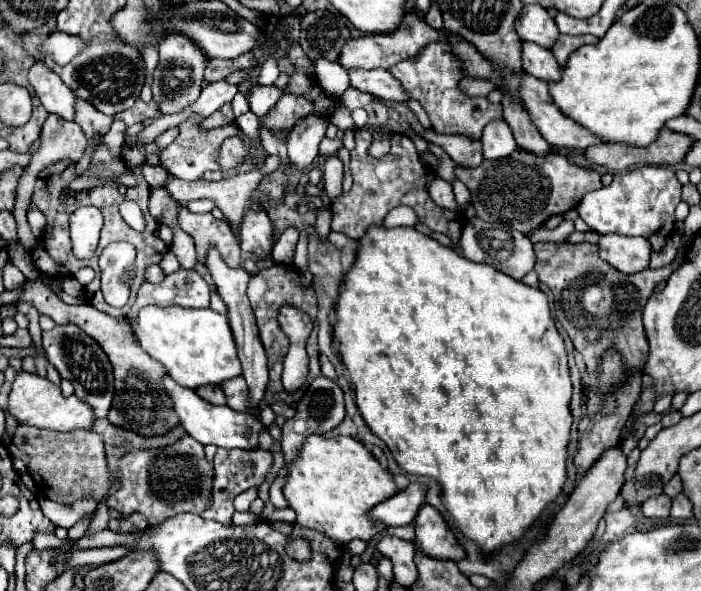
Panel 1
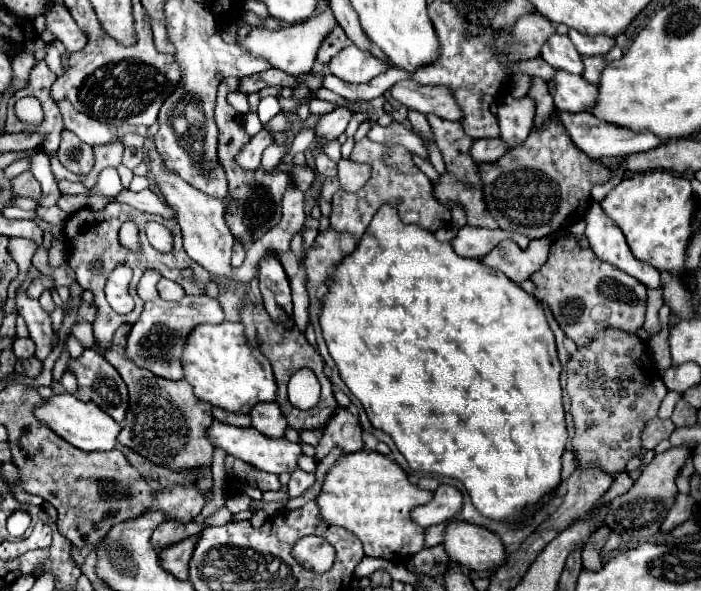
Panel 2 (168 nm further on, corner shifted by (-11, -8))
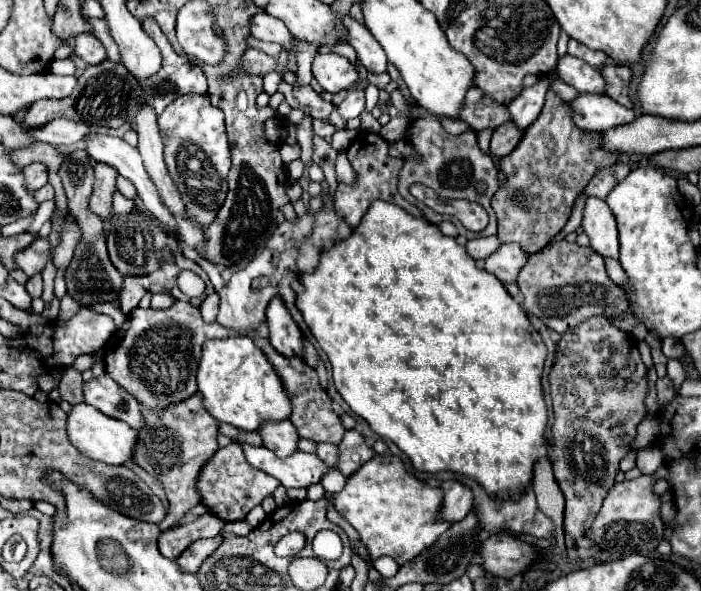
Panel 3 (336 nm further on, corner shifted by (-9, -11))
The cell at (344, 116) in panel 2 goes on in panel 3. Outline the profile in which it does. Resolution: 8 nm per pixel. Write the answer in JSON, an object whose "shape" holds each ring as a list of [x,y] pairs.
{"shape":[[[353,87],[347,93],[345,101],[337,109],[339,109],[339,113],[341,113],[341,117],[345,121],[349,121],[353,117],[359,117],[363,113],[363,109],[365,109],[365,91],[363,91],[363,87]]]}

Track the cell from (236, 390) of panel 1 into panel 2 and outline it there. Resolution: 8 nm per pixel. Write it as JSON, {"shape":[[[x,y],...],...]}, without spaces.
{"shape":[[[263,402],[251,410],[253,428],[269,438],[283,438],[287,430],[287,420],[275,402]]]}

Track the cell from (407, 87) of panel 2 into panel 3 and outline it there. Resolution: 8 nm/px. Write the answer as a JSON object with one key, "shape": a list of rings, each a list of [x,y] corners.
{"shape":[[[469,89],[465,93],[465,101],[459,109],[457,119],[465,121],[473,131],[481,131],[487,127],[499,127],[509,121],[509,111],[505,105],[493,103],[483,91]]]}

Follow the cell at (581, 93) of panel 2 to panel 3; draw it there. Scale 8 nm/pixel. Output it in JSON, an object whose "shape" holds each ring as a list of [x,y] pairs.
{"shape":[[[579,93],[569,101],[571,119],[579,129],[585,131],[607,131],[621,123],[631,123],[635,119],[635,111],[619,105],[607,95]]]}

